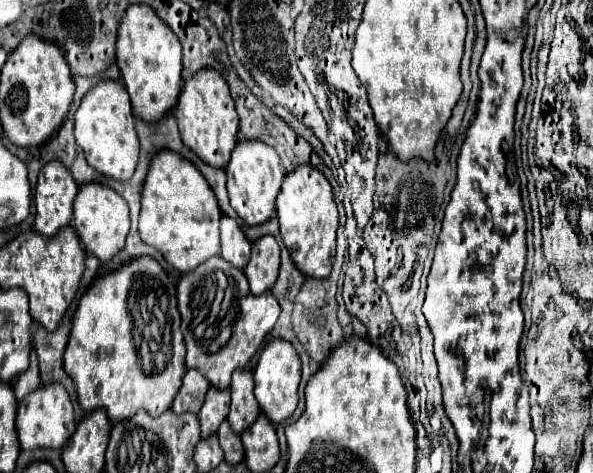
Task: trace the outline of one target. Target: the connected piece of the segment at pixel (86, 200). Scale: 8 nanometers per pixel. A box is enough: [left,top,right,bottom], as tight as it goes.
[73,182,129,262]

